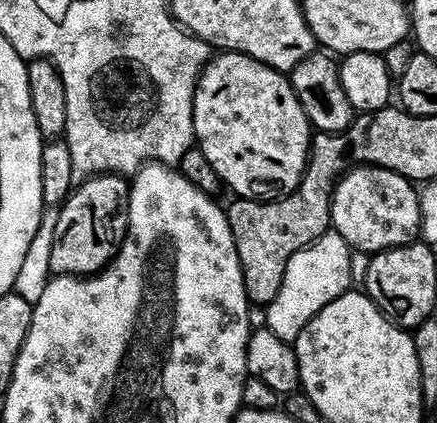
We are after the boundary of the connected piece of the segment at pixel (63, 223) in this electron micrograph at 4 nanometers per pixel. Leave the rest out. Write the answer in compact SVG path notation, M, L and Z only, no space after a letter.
M98 173L80 182L57 209L49 272L58 277L91 277L113 260L129 228L130 182L120 173Z

